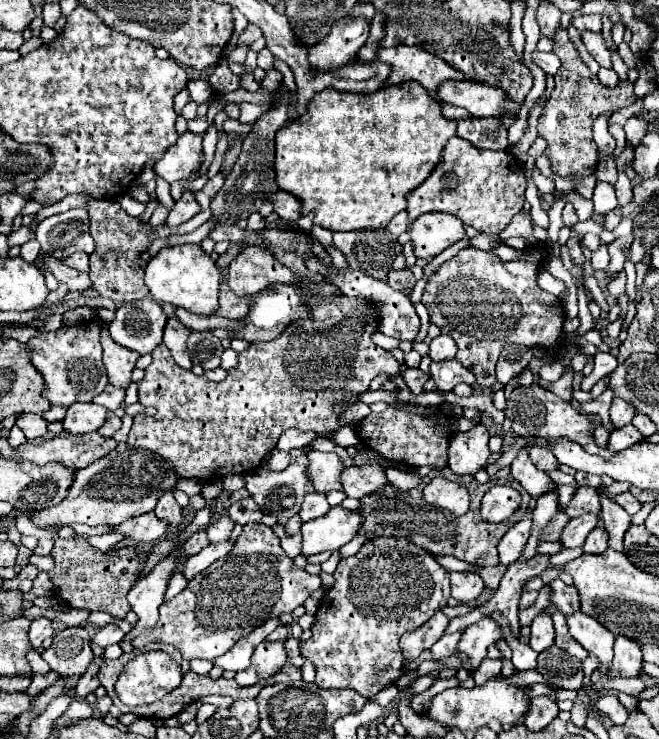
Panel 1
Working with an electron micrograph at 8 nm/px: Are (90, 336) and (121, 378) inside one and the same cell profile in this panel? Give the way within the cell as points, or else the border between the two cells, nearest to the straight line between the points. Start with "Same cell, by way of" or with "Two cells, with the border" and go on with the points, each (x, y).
Two cells, with the border (93, 319), (100, 325), (101, 328), (100, 338), (101, 345), (103, 348), (103, 365), (109, 383)

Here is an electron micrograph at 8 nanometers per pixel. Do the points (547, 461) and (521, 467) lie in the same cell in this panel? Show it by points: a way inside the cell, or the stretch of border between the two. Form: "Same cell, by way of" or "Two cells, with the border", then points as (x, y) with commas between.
Two cells, with the border (529, 446), (528, 452), (530, 458), (532, 459), (532, 462), (534, 463), (534, 466), (536, 466), (538, 470), (543, 470), (544, 472), (548, 473)

